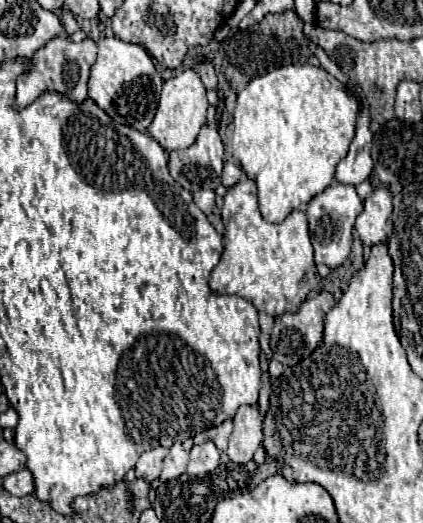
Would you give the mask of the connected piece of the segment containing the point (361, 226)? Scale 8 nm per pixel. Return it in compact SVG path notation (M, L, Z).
M377 187L365 201L363 213L359 213L355 229L365 245L375 245L385 241L393 229L393 195L387 187Z

